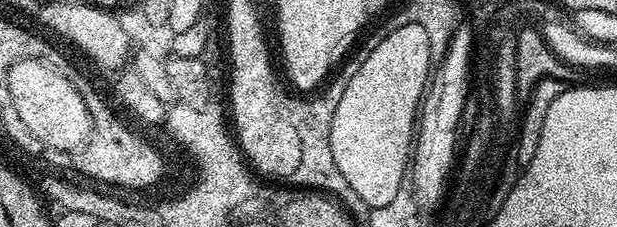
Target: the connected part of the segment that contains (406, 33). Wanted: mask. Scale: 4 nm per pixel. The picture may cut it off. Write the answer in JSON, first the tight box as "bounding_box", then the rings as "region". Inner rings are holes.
{"bounding_box":[332,24,431,209],"region":[[[401,24],[392,27],[379,45],[369,54],[369,58],[365,62],[361,62],[361,70],[357,70],[357,74],[353,74],[353,82],[349,82],[345,89],[345,94],[341,97],[341,102],[337,105],[337,112],[333,116],[332,122],[332,146],[333,146],[333,162],[337,162],[337,170],[341,170],[341,174],[345,174],[345,182],[349,182],[349,186],[353,186],[353,190],[357,190],[357,198],[361,198],[361,202],[365,202],[368,209],[377,206],[389,206],[389,201],[397,194],[400,184],[404,183],[405,173],[409,168],[409,153],[413,148],[413,129],[417,124],[417,109],[420,107],[420,101],[423,98],[424,91],[429,84],[429,73],[431,72],[431,51],[429,50],[429,34],[427,29],[419,24]]]}

